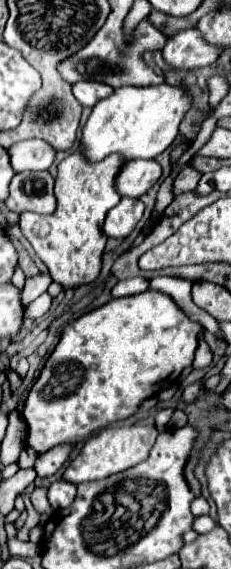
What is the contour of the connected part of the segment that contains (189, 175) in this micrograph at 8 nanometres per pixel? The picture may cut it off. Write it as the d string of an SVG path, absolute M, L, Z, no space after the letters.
M184 167L184 169L176 175L174 185L172 185L172 191L174 191L176 195L180 195L180 193L184 193L184 191L192 191L192 189L198 185L200 177L202 177L202 175L200 175L196 169Z

